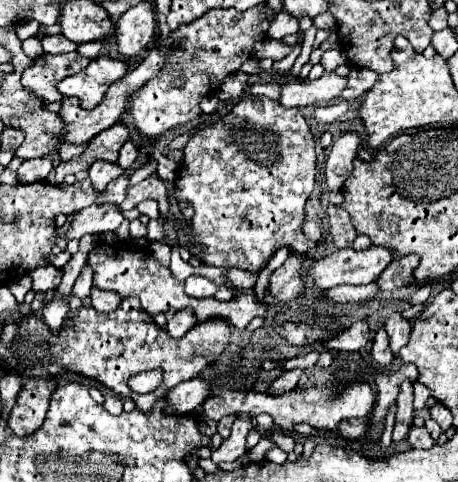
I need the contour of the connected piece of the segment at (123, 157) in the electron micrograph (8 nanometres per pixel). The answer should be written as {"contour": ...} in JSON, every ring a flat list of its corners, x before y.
{"contour":[[127,140,127,142,123,144,123,148,121,148,121,152,119,152,117,164,119,164,123,170,129,170,129,168,133,166,135,158,137,158,137,148,135,148,135,144,133,144,131,140]]}

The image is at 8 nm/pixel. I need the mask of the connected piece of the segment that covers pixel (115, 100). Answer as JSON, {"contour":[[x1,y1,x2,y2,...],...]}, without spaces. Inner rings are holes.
{"contour":[[151,50,151,52,147,54,147,58,145,58,135,70,131,70,131,72,125,74,121,80,117,80,115,84,109,86,109,90,103,94,103,100,101,100,93,110,83,110,83,108,79,108,79,100,75,100,75,98,63,98,63,108,59,110,59,118,63,120,63,140,65,140,65,142,71,142,71,144,85,144,85,142,89,142,93,136,97,136,99,132,111,128,111,126,121,118,129,94,131,94,131,92,137,92,147,80,151,80,151,76,157,76,159,70,161,70,163,64,165,64,165,58,167,58,167,56,163,56,163,52]]}

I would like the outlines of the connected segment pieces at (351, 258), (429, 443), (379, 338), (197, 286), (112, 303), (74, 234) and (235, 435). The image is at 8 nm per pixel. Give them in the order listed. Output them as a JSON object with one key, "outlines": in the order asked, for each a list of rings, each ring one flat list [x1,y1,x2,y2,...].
{"outlines":[[[375,244,361,252,345,248,317,260,309,270,309,280,321,290,329,290,337,284,371,284,393,260,391,254,391,248]],[[413,426,411,430,409,430,409,434,407,434,407,442,411,444,411,432,415,430,415,446,413,448,433,448,435,446,435,440,429,436,429,432,427,432,427,428,425,426,421,426,421,428,417,428,417,426]],[[379,328,375,338,373,338,373,348,371,348,371,356,373,360,381,366,381,368,389,368,391,360,393,360,393,352,389,348,389,336,385,332,385,328]],[[189,276,189,280,185,282,185,292,191,298,209,298,217,292,217,286,205,276]],[[91,288,91,302,97,312,111,312,121,304,121,296,117,292,105,292,99,288]],[[97,204,85,208,83,212,77,212,69,230,67,238,79,240,85,234,105,234,105,232,115,232,123,222,123,214,115,204,99,208]],[[237,418,233,422,231,428,231,436,217,448,211,452,211,460,217,462,235,462,239,456,243,456,247,452,247,434,253,430,255,426,251,424,251,420,247,418]]]}

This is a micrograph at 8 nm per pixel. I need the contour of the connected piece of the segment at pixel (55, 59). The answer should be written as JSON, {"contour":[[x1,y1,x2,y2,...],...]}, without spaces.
{"contour":[[77,52,67,54,41,54,35,58,35,62,23,70,21,84,36,95,41,97,47,104,59,102,63,96,57,90,57,84,75,74,81,72,91,60,79,56]]}

